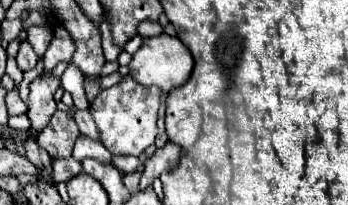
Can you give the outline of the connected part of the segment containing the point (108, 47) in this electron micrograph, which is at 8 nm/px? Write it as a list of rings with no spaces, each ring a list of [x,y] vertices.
[[[103,18],[101,22],[101,36],[103,36],[103,52],[105,52],[105,58],[111,62],[111,60],[117,60],[117,56],[121,54],[121,50],[111,42],[111,32],[109,32],[109,24],[107,20]]]

